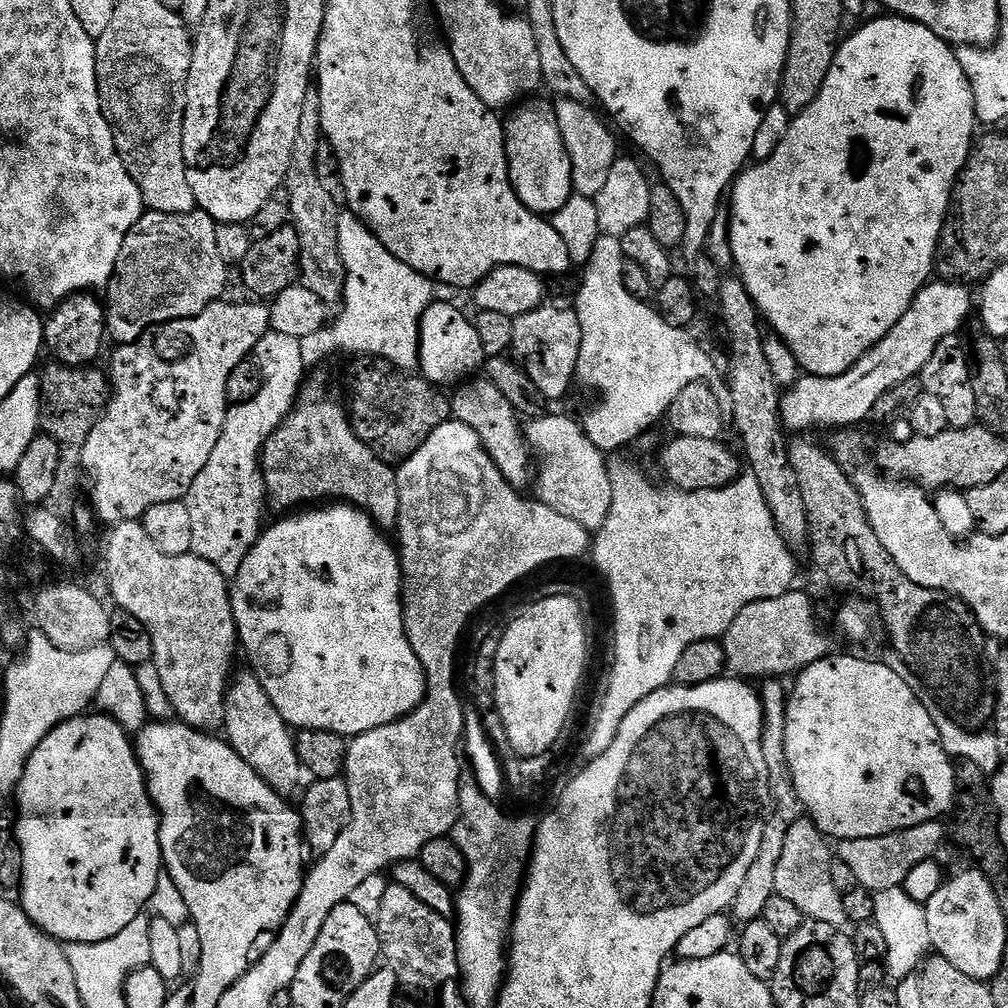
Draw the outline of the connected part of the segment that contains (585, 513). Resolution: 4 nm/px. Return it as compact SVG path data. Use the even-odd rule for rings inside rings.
M545 414L529 419L524 428L524 437L528 440L528 447L538 461L534 472L534 488L536 484L535 499L550 506L554 514L562 514L562 518L570 518L578 522L589 532L595 533L606 522L610 514L611 482L608 473L609 461L604 460L605 453L584 433L584 425L579 419L571 420L568 416L552 416Z

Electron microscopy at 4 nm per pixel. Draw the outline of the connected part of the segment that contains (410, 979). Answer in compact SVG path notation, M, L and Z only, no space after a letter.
M389 883L388 889L380 896L380 905L374 911L376 933L380 939L380 954L387 967L396 971L399 987L411 990L417 994L432 994L432 991L443 989L445 984L451 984L460 975L458 962L458 946L456 945L456 930L453 921L447 916L430 910L430 906L418 902L410 890L402 890L402 886Z

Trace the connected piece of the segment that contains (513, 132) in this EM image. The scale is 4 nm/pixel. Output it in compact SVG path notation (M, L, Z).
M528 98L511 109L509 120L503 121L504 145L508 159L508 177L520 201L545 218L562 210L574 195L572 191L572 167L570 154L566 154L566 142L562 142L562 130L558 130L558 114L551 99Z

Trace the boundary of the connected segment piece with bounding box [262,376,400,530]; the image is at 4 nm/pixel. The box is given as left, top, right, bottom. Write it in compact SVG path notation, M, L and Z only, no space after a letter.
M316 376L311 380L301 387L292 411L264 447L264 491L271 511L288 514L321 502L339 502L359 508L381 530L395 529L400 513L397 469L378 458L361 440L352 426L349 409L324 389L327 378Z

